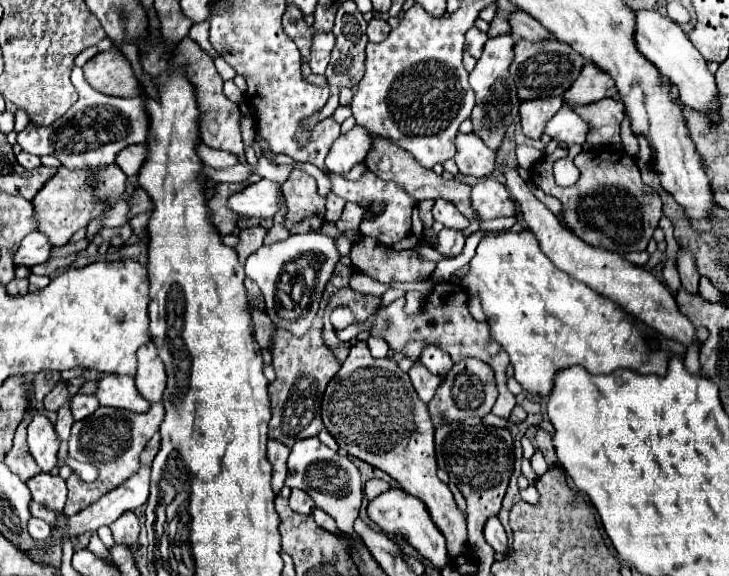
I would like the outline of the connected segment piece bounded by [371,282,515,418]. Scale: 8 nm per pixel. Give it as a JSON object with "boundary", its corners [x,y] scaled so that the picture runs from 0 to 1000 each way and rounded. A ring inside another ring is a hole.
{"boundary":[[[619,490],[597,493],[597,503],[594,503],[594,510],[586,514],[580,542],[575,549],[558,549],[553,542],[553,528],[556,528],[556,517],[547,517],[547,521],[536,524],[528,538],[520,538],[509,583],[520,583],[520,587],[531,590],[531,597],[536,604],[556,608],[558,618],[569,622],[569,625],[575,625],[575,615],[578,615],[578,604],[583,601],[583,594],[594,594],[594,597],[605,601],[610,611],[616,611],[621,628],[630,628],[632,622],[641,622],[641,618],[652,618],[652,622],[663,625],[665,632],[671,632],[676,639],[679,660],[682,660],[682,677],[684,677],[684,691],[674,715],[695,726],[698,712],[704,712],[704,705],[706,705],[706,688],[695,677],[695,653],[693,653],[693,642],[698,635],[698,618],[693,615],[693,608],[687,608],[687,601],[682,601],[682,594],[674,594],[671,566],[665,559],[654,559],[643,545],[638,503]]]}

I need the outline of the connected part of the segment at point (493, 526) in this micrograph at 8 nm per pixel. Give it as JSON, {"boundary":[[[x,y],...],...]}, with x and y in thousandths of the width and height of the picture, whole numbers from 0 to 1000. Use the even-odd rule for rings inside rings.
{"boundary":[[[674,896],[665,906],[663,931],[665,931],[665,938],[671,941],[671,948],[679,958],[695,958],[695,931],[693,931],[693,920],[690,920],[690,913],[687,913],[687,906],[684,906],[682,896]]]}

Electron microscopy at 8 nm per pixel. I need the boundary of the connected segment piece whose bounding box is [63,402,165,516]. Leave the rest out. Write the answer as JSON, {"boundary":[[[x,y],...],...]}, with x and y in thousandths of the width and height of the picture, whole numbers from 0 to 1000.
{"boundary":[[[221,698],[207,701],[202,715],[174,715],[174,712],[155,712],[136,705],[122,726],[114,726],[111,733],[100,736],[97,764],[95,764],[95,792],[111,802],[125,802],[136,813],[136,830],[125,840],[108,833],[103,823],[92,833],[92,875],[89,875],[89,896],[103,896],[108,885],[117,885],[128,872],[133,872],[141,858],[150,851],[158,851],[171,833],[177,833],[191,816],[191,788],[196,785],[199,771],[207,764],[207,757],[218,747],[221,726],[226,722],[226,712]]]}

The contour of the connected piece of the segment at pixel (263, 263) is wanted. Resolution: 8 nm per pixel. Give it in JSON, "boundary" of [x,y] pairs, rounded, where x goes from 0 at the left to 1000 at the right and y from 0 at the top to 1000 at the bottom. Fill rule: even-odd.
{"boundary":[[[421,399],[418,406],[399,406],[394,417],[385,417],[385,420],[377,420],[377,424],[369,424],[369,427],[358,427],[353,438],[347,438],[342,448],[339,448],[339,458],[336,458],[336,476],[353,490],[353,497],[358,500],[361,507],[361,517],[364,517],[364,531],[366,531],[366,545],[372,549],[372,556],[383,566],[383,569],[391,569],[396,573],[402,583],[418,583],[429,563],[429,552],[435,549],[435,538],[438,538],[438,524],[443,517],[443,507],[457,479],[457,469],[460,469],[460,458],[465,455],[465,434],[460,427],[460,413],[454,413],[451,406],[440,403],[440,399]],[[413,444],[421,444],[424,448],[424,462],[418,465],[418,510],[429,510],[427,517],[427,531],[424,531],[424,552],[410,552],[407,559],[394,559],[394,556],[385,556],[380,549],[380,521],[377,521],[377,507],[380,507],[380,490],[385,483],[385,476],[391,472],[391,462],[396,455],[405,455],[407,448]]]}

